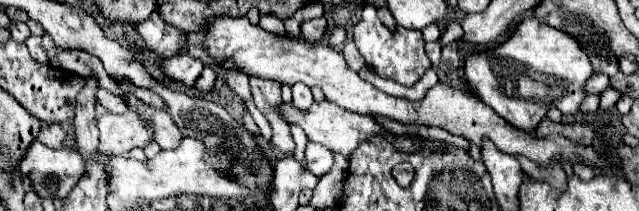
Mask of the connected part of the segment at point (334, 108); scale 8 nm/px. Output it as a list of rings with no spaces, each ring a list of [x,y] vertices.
[[[324,100],[324,102],[314,102],[310,106],[310,110],[302,112],[298,108],[294,108],[292,104],[282,104],[280,106],[280,112],[282,112],[282,118],[288,122],[288,124],[298,124],[310,142],[318,142],[318,144],[324,144],[326,148],[330,148],[332,152],[338,152],[342,154],[344,158],[348,158],[354,148],[358,148],[358,144],[362,144],[362,140],[370,140],[374,136],[382,136],[386,140],[390,140],[398,152],[420,152],[422,150],[422,138],[416,136],[416,134],[392,134],[388,130],[384,130],[374,118],[370,116],[362,116],[362,114],[354,114],[354,112],[348,112],[346,108],[330,102],[330,100]]]

